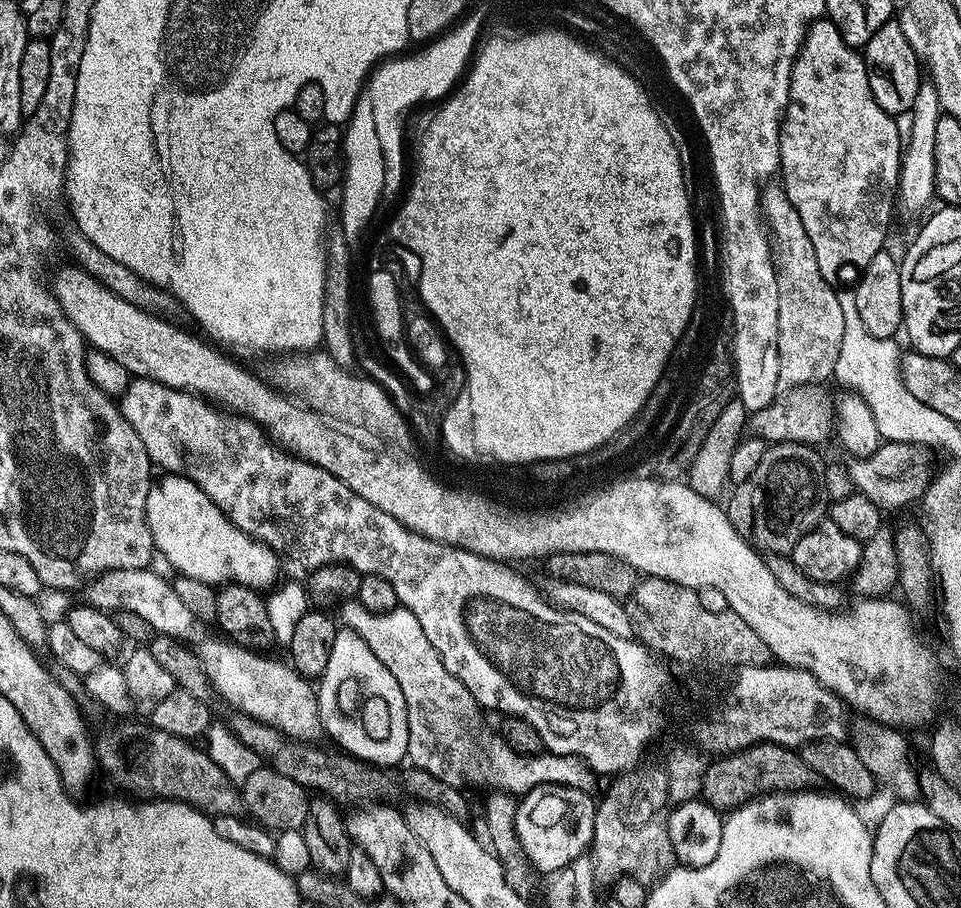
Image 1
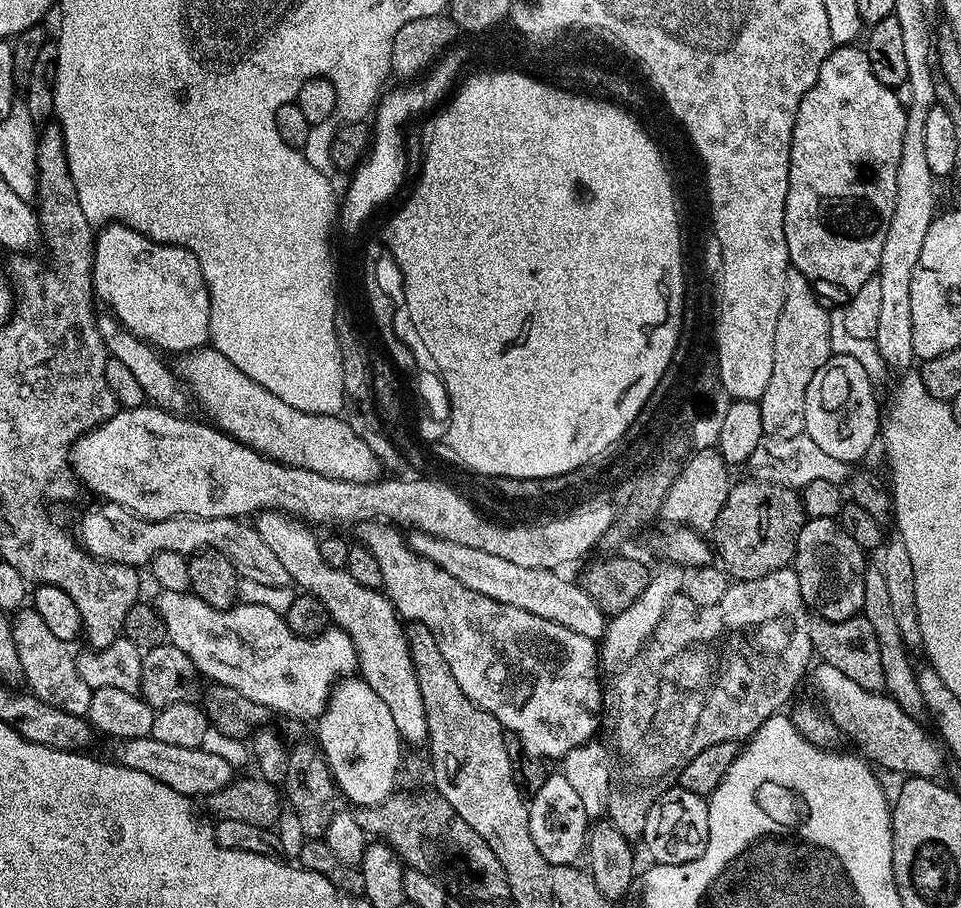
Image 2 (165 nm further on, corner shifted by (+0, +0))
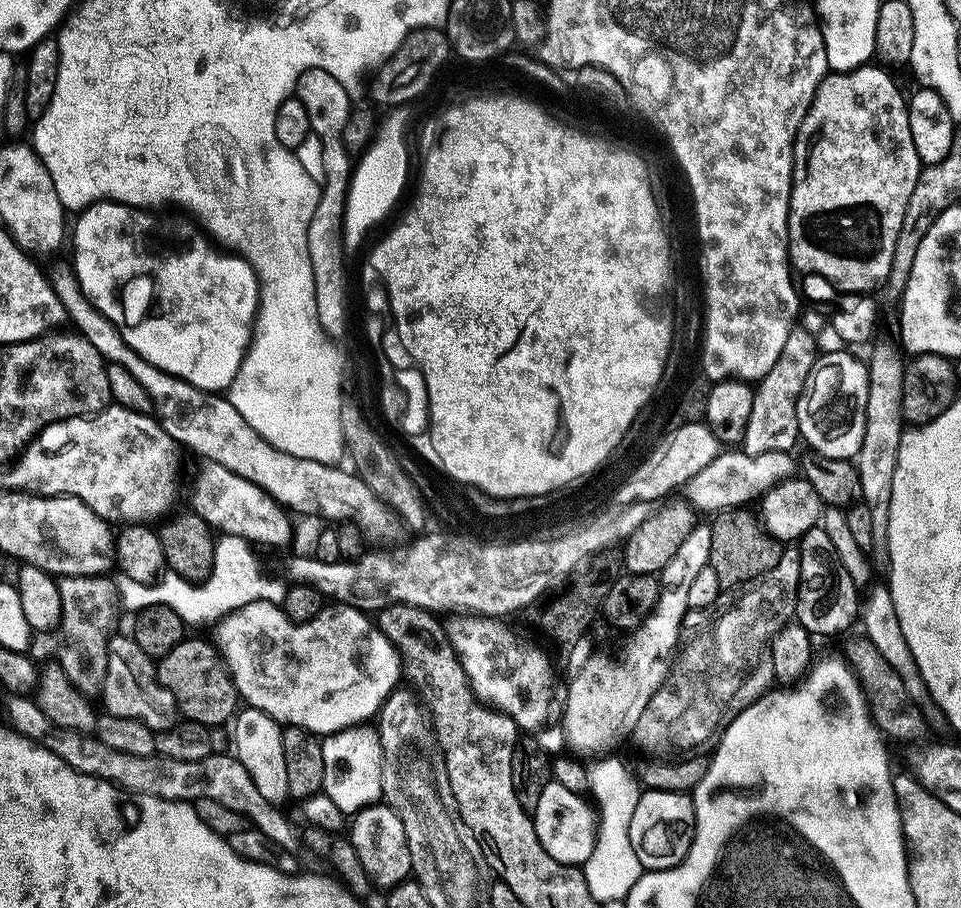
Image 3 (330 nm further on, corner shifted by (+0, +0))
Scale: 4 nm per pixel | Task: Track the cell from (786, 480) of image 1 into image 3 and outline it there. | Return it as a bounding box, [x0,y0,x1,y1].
[709,507,782,589]

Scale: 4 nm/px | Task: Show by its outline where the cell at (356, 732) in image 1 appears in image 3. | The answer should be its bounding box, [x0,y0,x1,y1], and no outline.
[321,727,384,814]

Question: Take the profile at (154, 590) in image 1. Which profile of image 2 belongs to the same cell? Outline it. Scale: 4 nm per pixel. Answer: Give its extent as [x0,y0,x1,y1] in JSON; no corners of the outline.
[154,591,357,721]

